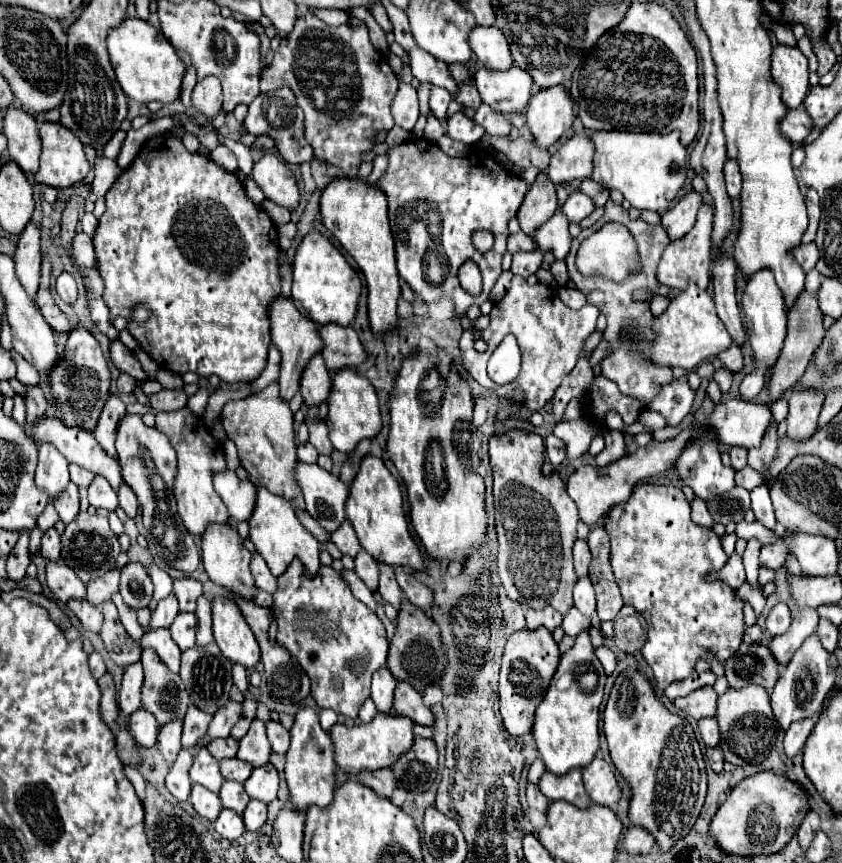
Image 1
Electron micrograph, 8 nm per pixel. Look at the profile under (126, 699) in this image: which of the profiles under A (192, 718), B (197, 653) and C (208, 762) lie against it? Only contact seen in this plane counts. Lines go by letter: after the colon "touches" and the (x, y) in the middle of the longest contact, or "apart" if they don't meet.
A: apart
B: apart
C: apart

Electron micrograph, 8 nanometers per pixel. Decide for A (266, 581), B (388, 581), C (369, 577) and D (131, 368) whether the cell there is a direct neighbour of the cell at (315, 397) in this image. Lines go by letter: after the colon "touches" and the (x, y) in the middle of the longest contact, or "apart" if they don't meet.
A: apart
B: apart
C: apart
D: apart

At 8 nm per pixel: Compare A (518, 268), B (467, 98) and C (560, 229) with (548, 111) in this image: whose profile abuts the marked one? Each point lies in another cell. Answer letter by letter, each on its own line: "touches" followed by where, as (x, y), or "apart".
A: apart
B: apart
C: apart

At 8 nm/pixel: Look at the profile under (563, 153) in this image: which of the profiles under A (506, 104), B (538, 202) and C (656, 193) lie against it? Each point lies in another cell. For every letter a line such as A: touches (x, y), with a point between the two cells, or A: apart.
A: apart
B: touches (550, 178)
C: touches (593, 152)

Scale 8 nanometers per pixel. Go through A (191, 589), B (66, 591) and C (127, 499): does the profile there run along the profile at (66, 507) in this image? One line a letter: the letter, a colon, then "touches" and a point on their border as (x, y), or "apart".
A: apart
B: apart
C: apart

